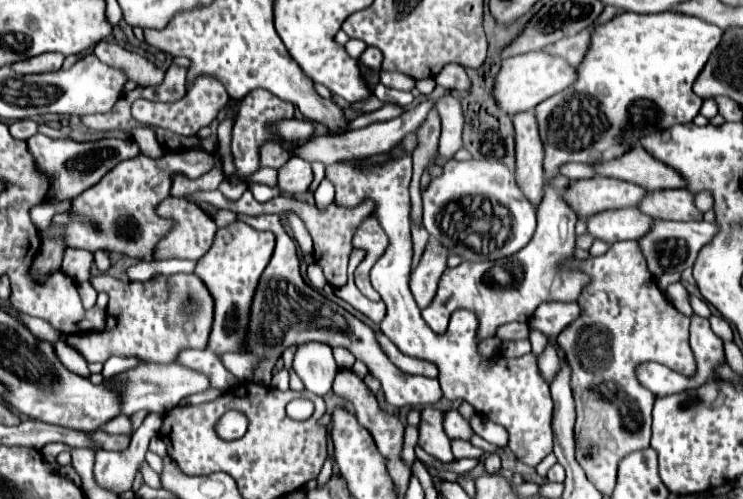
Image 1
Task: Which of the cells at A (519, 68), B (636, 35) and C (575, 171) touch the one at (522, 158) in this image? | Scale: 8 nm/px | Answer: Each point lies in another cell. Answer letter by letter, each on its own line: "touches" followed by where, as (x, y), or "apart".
A: touches (522, 112)
B: touches (542, 144)
C: apart

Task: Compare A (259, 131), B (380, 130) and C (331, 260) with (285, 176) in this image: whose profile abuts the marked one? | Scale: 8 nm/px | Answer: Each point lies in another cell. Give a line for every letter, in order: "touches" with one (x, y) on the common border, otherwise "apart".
A: apart
B: touches (302, 158)
C: touches (291, 196)

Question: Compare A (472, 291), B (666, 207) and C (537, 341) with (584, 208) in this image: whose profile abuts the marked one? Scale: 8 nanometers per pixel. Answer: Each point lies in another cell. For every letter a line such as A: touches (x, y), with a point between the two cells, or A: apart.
A: touches (568, 205)
B: touches (641, 199)
C: apart

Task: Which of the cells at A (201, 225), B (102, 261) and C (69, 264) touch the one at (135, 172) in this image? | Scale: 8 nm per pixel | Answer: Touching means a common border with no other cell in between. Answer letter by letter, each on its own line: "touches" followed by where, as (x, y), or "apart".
A: touches (164, 219)
B: touches (103, 249)
C: touches (81, 249)

